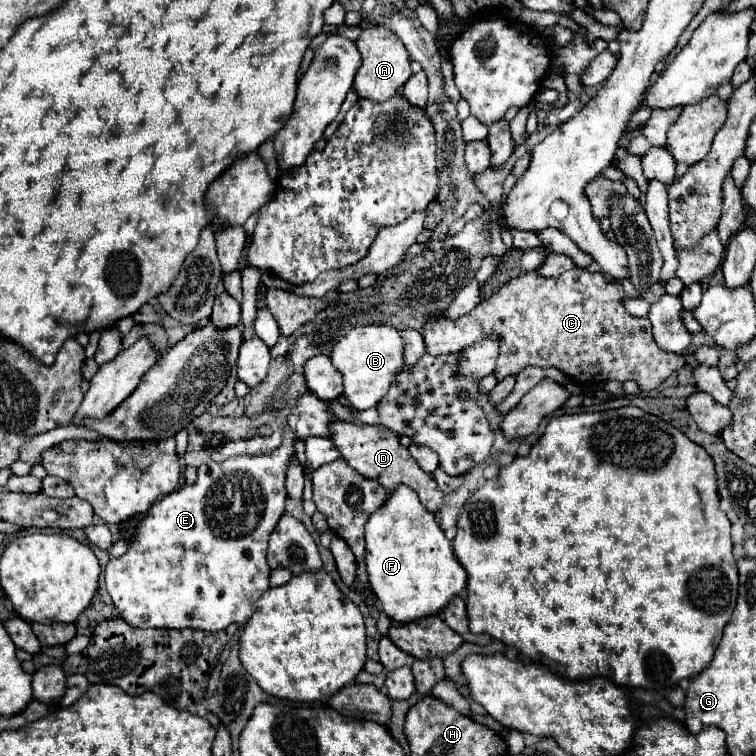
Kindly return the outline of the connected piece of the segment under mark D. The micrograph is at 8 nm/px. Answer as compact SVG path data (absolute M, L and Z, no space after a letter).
M337 419L337 425L333 425L331 441L337 443L337 449L341 451L343 459L365 479L375 479L379 481L387 491L395 491L399 485L407 485L417 491L421 503L431 511L437 513L443 507L443 491L439 489L437 481L433 475L425 473L417 461L409 455L407 447L399 443L399 435L389 431L387 427L381 425L355 425Z

